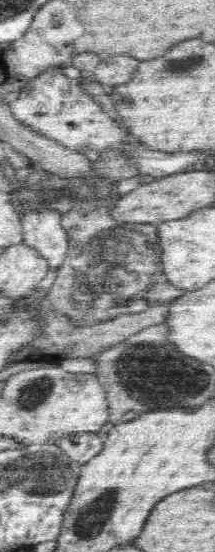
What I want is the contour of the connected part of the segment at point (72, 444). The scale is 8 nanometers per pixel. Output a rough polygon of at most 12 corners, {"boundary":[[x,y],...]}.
{"boundary":[[75,433],[59,448],[81,465],[104,448],[104,434]]}

